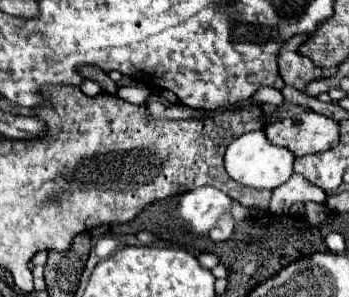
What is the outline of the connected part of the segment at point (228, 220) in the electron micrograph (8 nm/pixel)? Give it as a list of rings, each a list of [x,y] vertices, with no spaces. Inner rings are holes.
[[[224,214],[217,223],[217,226],[209,233],[214,242],[228,240],[234,231],[234,219],[231,214]]]

